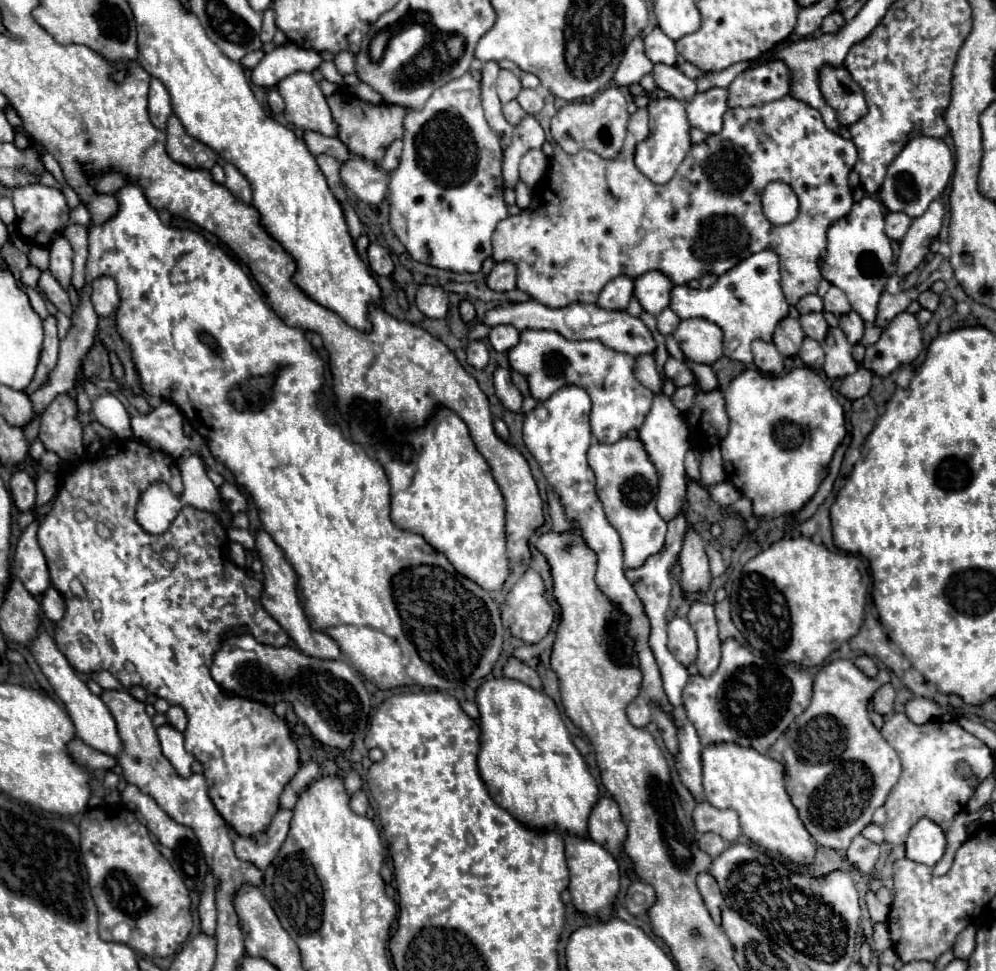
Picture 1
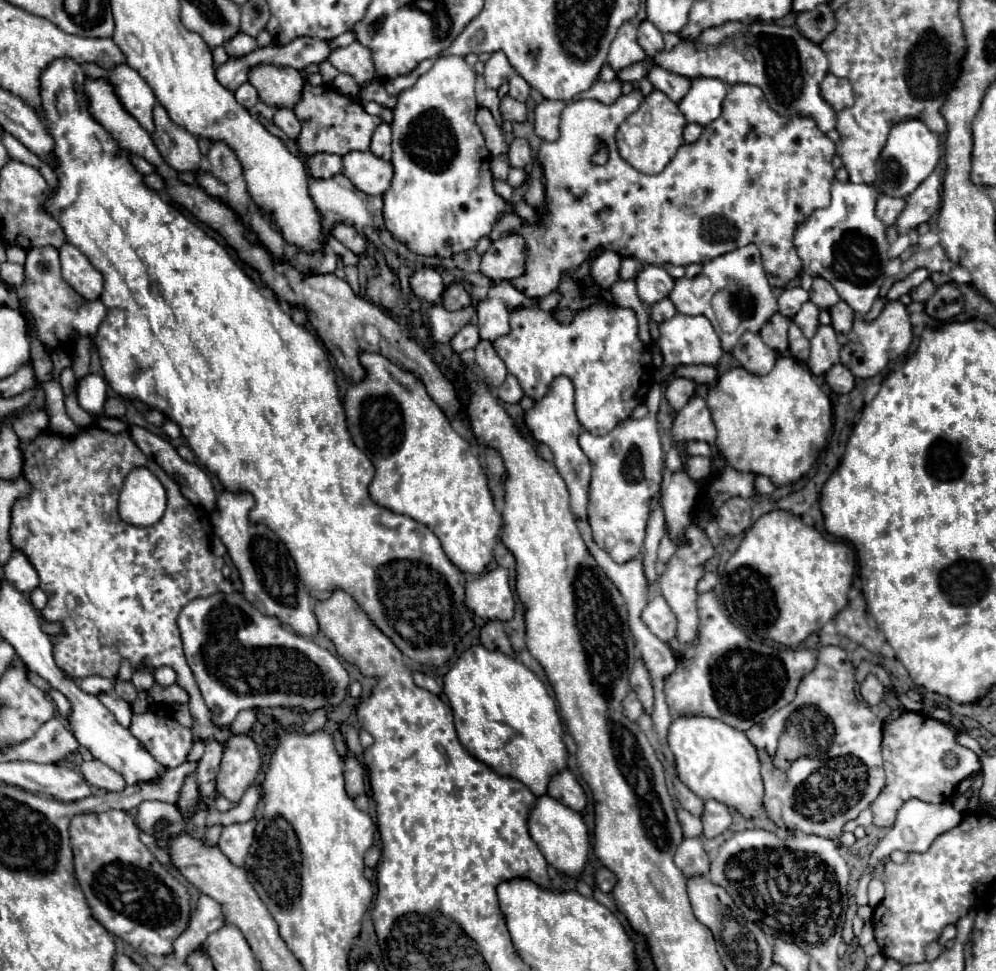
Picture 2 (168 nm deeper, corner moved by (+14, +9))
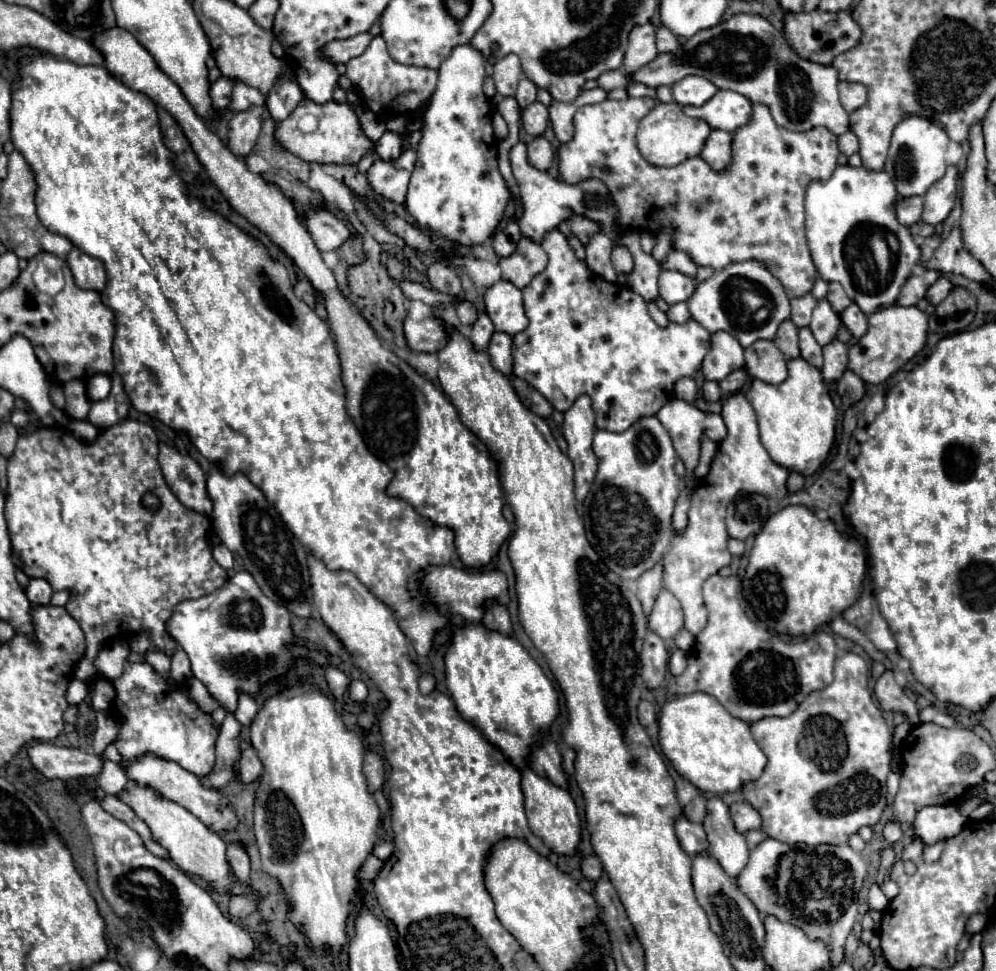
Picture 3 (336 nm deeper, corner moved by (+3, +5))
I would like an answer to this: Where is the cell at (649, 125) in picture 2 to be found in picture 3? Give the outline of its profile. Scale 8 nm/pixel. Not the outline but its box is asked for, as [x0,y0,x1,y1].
[638,103,712,167]

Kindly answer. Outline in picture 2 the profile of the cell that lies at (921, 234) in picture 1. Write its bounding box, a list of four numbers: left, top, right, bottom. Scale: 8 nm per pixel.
[895,173,941,235]

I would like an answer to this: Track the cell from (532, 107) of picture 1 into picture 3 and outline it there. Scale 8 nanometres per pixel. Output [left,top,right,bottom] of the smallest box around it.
[516,79,536,109]

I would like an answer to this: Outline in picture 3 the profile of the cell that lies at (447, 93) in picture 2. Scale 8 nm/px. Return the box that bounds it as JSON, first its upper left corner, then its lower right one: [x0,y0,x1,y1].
[406,43,510,245]

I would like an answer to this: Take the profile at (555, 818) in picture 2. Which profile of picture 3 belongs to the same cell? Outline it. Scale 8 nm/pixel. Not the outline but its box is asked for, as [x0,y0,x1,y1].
[520,767,580,855]

